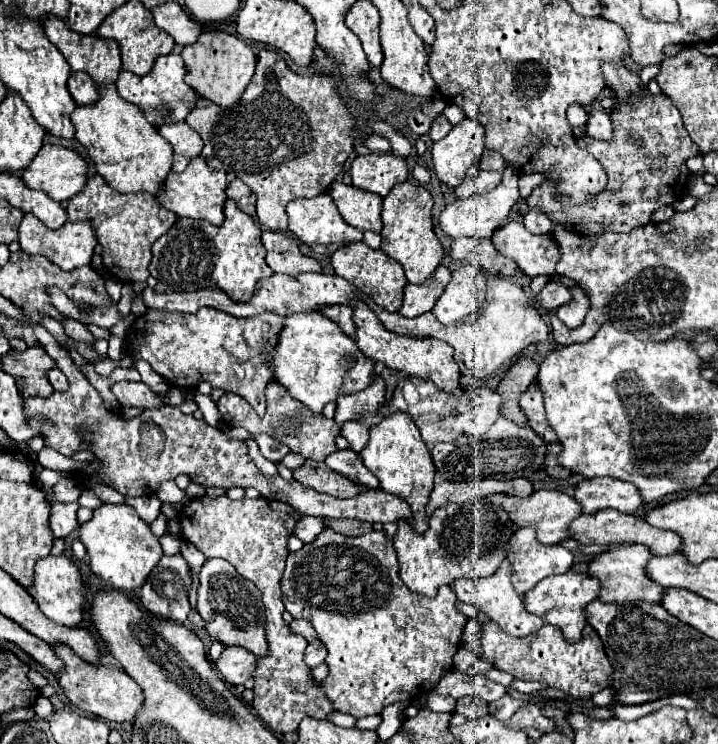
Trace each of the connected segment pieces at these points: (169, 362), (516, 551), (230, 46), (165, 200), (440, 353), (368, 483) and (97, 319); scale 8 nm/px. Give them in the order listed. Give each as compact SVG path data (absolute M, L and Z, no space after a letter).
M203 307L195 315L167 315L165 311L145 311L133 325L125 337L127 355L147 361L155 373L167 379L169 385L181 387L185 391L195 391L201 381L209 381L211 387L221 387L227 393L235 393L249 401L249 405L259 413L265 415L265 399L263 391L265 385L271 381L267 361L273 355L273 347L277 345L277 335L281 331L285 317L273 313L261 313L249 319L237 319L221 311L213 311Z
M533 527L517 529L509 543L511 547L507 551L507 559L513 569L511 583L521 597L541 579L557 573L567 573L573 563L573 555L565 547L537 543Z
M205 31L199 35L197 43L187 45L181 51L187 67L185 83L203 99L213 101L219 107L231 107L237 103L255 73L255 53L243 41L223 31Z
M197 157L189 163L189 167L183 173L173 173L173 171L169 173L169 179L165 181L161 195L157 195L157 201L165 205L165 209L173 211L177 217L207 219L213 225L221 225L225 219L223 203L227 201L225 189L227 189L227 173L207 167L205 159Z
M357 307L353 315L357 325L355 341L363 351L363 355L367 355L373 361L381 361L385 363L385 367L401 371L409 377L433 381L439 389L447 393L459 387L459 367L453 359L453 347L449 347L447 343L441 343L439 339L405 339L403 335L389 335L389 331L381 327L381 321L375 319L375 315L371 315L369 307Z
M349 449L331 453L329 459L325 459L325 465L333 473L353 481L355 485L361 485L361 487L367 487L367 489L377 489L379 487L377 477L361 463L361 457L357 453L351 453Z
M109 307L109 311L103 311L103 313L101 313L101 311L89 311L89 319L87 319L85 323L87 323L87 325L93 323L93 325L99 325L99 327L111 329L117 321L125 321L127 325L131 325L133 319L135 319L133 313L127 315L127 317L121 317L121 315L117 313L117 307Z

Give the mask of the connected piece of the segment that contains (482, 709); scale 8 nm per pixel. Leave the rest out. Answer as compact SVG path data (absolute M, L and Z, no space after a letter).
M463 697L463 699L459 699L455 711L461 713L461 715L465 715L467 719L479 719L479 717L483 717L483 715L489 713L487 711L487 703L483 703L477 697Z

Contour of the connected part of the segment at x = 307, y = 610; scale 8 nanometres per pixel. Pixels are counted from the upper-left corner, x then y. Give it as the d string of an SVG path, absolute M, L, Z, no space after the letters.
M325 529L313 543L301 551L289 553L281 579L285 609L295 619L309 621L327 649L329 673L321 681L323 695L341 713L353 717L377 715L385 705L415 699L429 693L443 675L453 669L453 655L459 649L467 617L457 611L457 597L449 585L439 587L433 599L413 595L397 575L397 557L391 539L383 531L369 531L359 537L347 537Z

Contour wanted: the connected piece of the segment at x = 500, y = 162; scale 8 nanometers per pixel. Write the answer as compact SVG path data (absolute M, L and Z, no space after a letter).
M485 149L483 155L481 155L481 159L479 159L479 167L481 167L481 169L487 169L487 171L503 173L503 169L505 169L505 159L503 159L497 151Z

